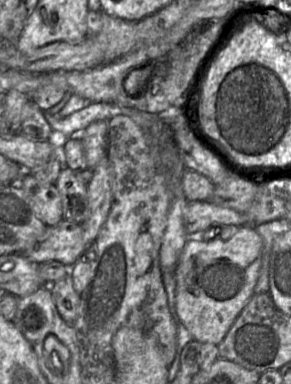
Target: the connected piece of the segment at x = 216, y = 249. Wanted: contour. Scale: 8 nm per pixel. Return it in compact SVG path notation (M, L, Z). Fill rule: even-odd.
M251 225L239 226L237 233L228 240L223 240L220 238L215 238L209 241L203 241L203 240L191 239L191 238L187 240L183 248L183 251L179 257L178 264L176 267L175 307L179 319L187 328L187 330L190 332L190 334L193 336L194 340L197 340L202 343L212 343L215 345L219 345L223 341L227 332L229 331L229 329L231 328L231 326L233 325L239 314L241 313L241 311L244 309L244 307L247 305L252 295L254 294L254 289L257 284L257 280L260 275L260 269L262 266L262 249L263 249L263 239L260 236L260 234L256 231L255 227Z

